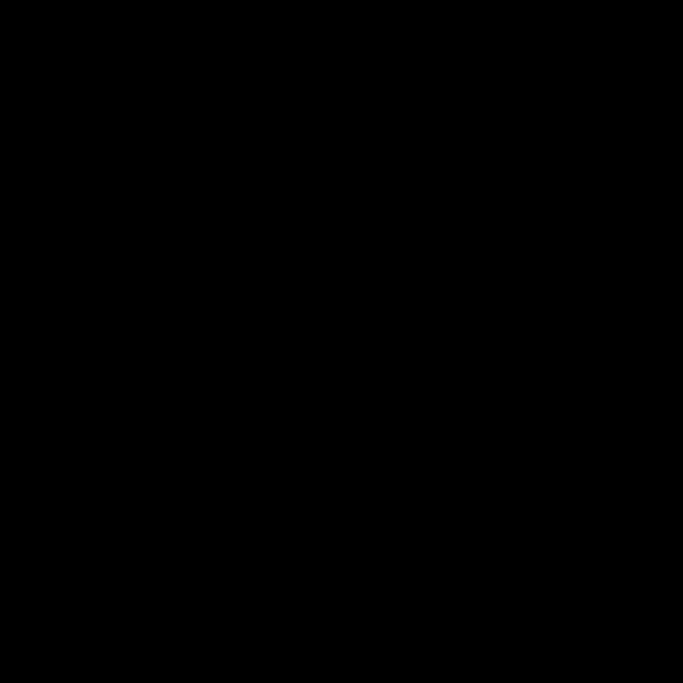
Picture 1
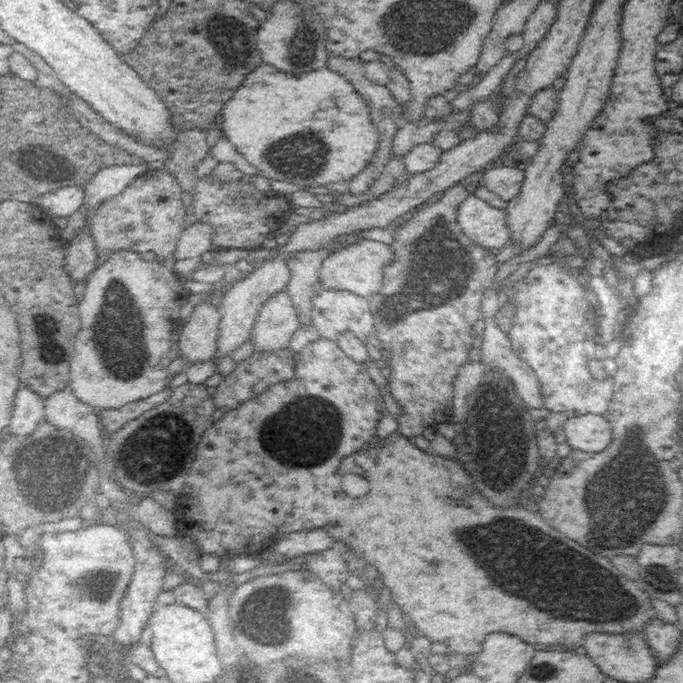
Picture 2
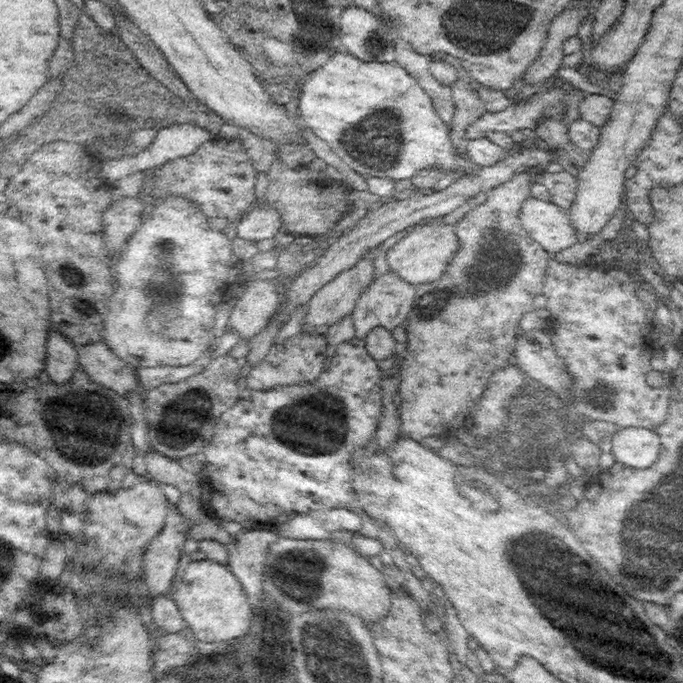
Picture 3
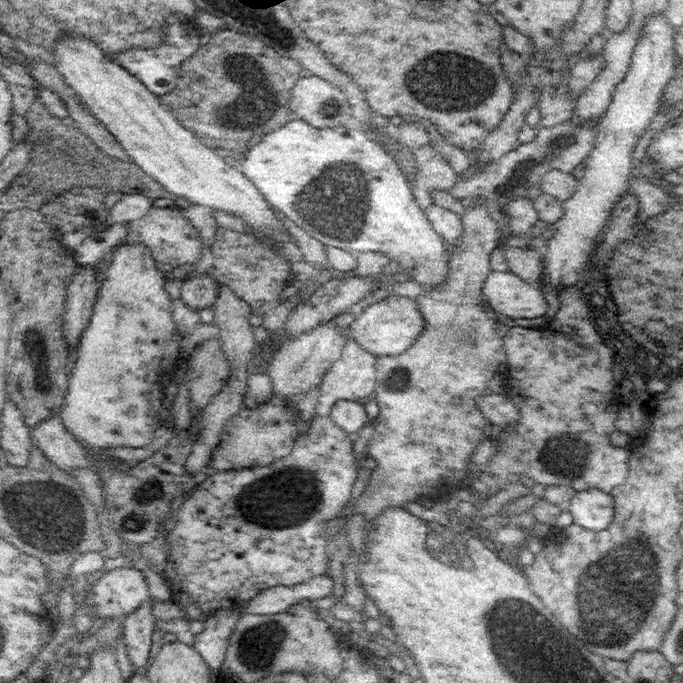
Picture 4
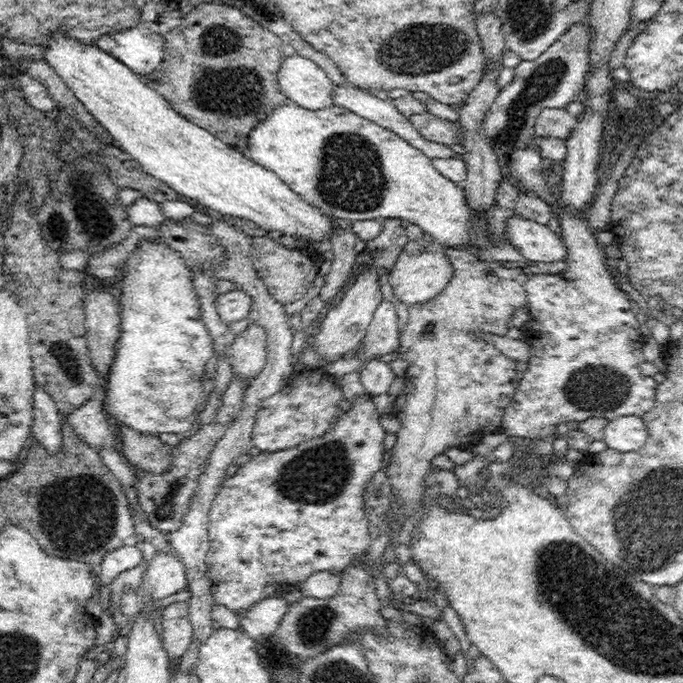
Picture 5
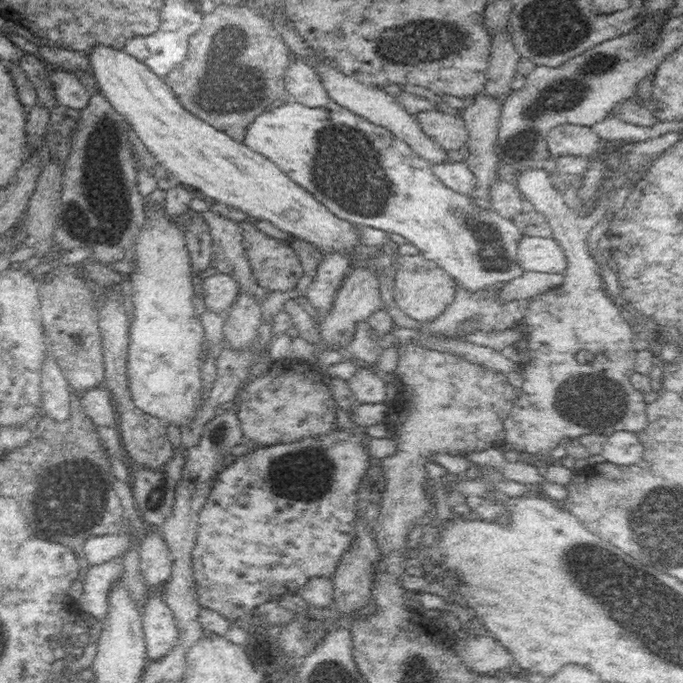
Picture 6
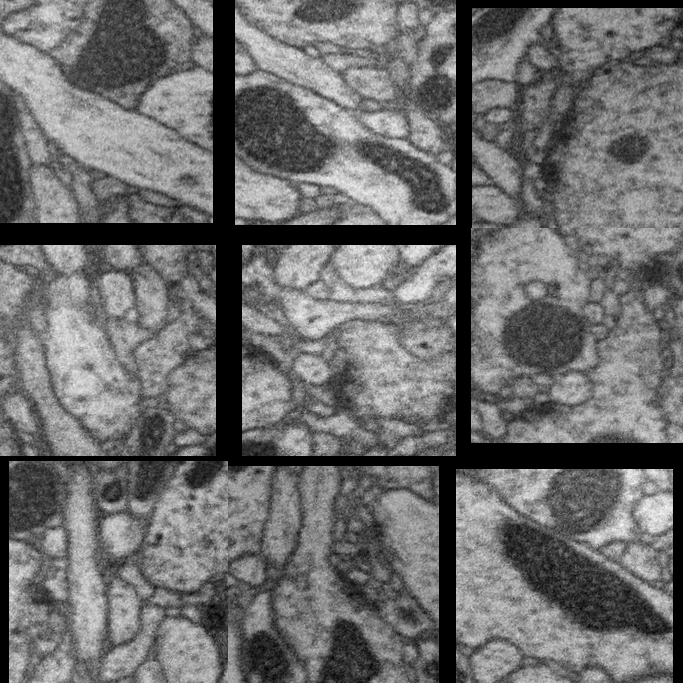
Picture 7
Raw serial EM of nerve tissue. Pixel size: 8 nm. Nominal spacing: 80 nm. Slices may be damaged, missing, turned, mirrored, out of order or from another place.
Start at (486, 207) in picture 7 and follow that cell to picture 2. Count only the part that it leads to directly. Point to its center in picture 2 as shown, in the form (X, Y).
(488, 226)

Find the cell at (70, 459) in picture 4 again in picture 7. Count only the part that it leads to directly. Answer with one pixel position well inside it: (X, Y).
(19, 409)

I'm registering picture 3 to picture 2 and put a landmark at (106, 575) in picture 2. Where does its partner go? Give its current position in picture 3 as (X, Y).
(139, 529)

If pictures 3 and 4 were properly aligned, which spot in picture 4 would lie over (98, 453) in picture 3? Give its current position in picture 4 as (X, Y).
(69, 542)

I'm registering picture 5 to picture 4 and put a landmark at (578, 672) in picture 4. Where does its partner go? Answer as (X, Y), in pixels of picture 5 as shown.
(622, 606)

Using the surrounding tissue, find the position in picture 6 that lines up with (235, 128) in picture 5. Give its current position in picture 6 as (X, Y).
(240, 123)

